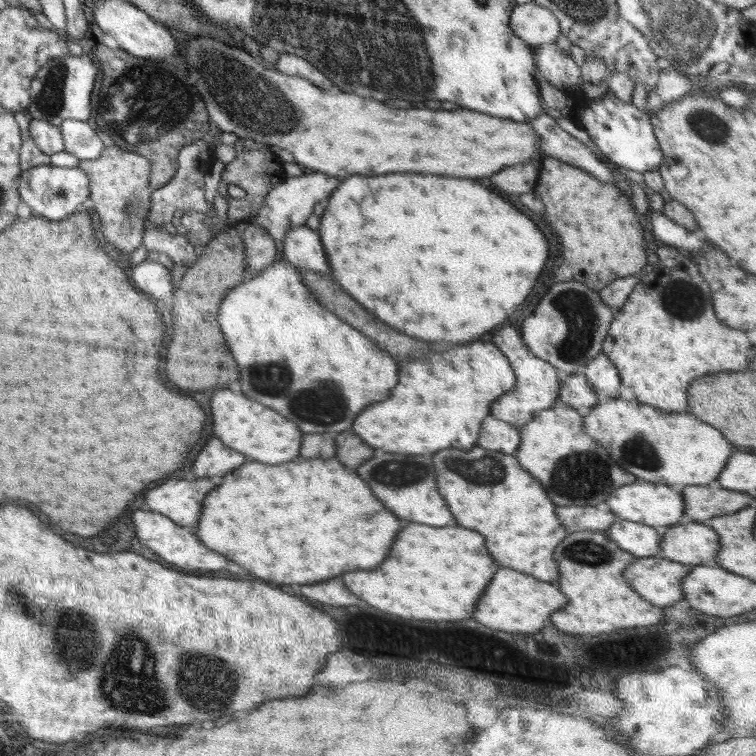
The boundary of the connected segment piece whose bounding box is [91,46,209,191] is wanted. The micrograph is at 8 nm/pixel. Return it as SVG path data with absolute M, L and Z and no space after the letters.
M100 48L99 72L92 88L92 128L100 136L120 136L128 148L150 160L149 191L166 185L177 174L179 152L184 146L206 136L208 114L205 104L192 110L192 80L180 80L172 62L128 56Z

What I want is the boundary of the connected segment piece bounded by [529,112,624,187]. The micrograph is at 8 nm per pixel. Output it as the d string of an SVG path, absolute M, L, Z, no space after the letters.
M544 112L529 123L532 130L536 134L540 134L538 135L538 138L540 138L540 150L544 152L545 156L552 156L582 168L601 180L601 182L610 182L624 187L622 179L592 153L586 145L562 129L556 123L555 118L548 116Z

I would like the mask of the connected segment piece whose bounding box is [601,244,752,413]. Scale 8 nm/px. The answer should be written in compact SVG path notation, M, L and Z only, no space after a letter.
M664 245L658 247L658 262L628 294L627 301L608 329L603 340L601 352L608 356L620 373L621 384L632 390L636 400L659 408L666 412L684 412L688 410L688 386L694 378L708 372L722 370L742 370L748 366L748 350L752 344L746 331L729 328L718 320L712 306L712 293L709 284L702 278L690 254L678 252L676 247Z

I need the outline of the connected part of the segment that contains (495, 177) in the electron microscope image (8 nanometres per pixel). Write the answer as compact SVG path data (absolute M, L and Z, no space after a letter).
M532 159L532 162L508 166L490 176L494 188L500 188L508 194L528 194L536 186L541 161Z

